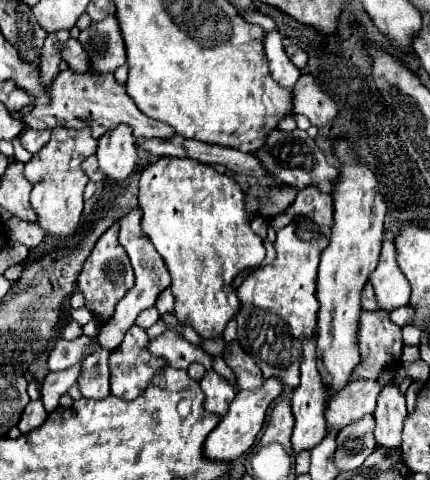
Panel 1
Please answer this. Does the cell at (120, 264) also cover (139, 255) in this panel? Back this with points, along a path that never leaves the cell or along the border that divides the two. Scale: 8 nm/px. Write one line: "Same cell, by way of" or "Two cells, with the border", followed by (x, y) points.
Two cells, with the border (100, 325), (106, 324), (112, 319), (118, 301), (125, 297), (135, 285), (135, 275), (130, 258), (119, 242), (119, 224)

